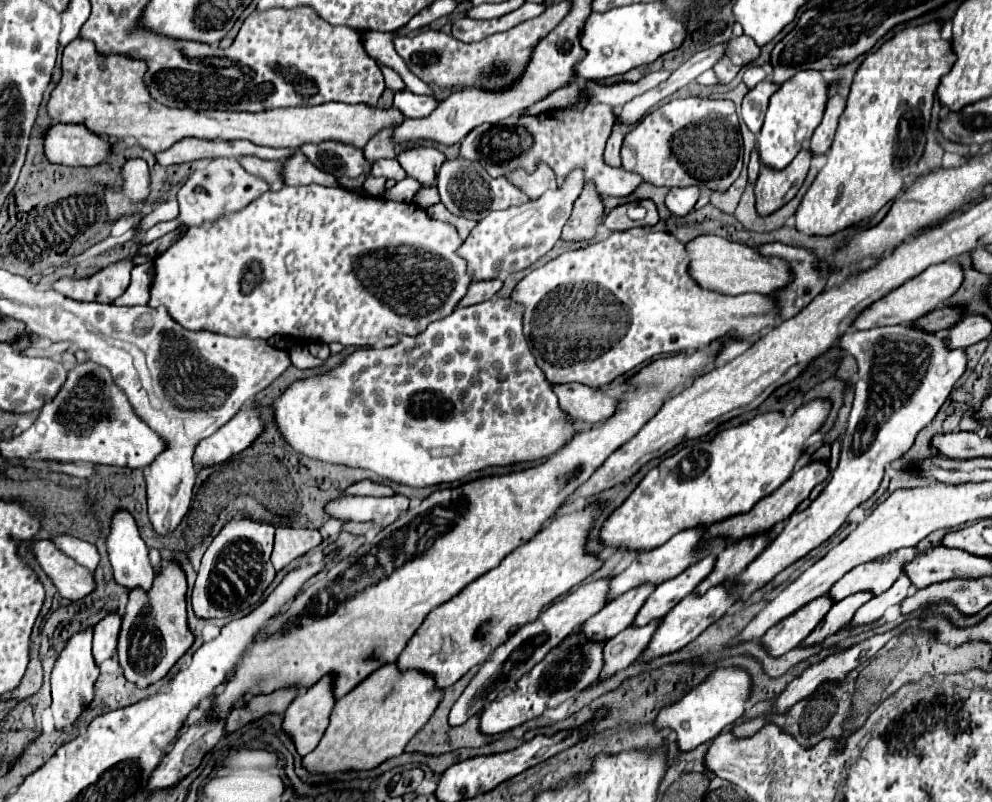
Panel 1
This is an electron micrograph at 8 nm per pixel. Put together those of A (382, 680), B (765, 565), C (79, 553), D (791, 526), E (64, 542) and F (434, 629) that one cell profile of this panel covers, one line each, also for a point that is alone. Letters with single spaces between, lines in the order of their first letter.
A
B D
C E
F

